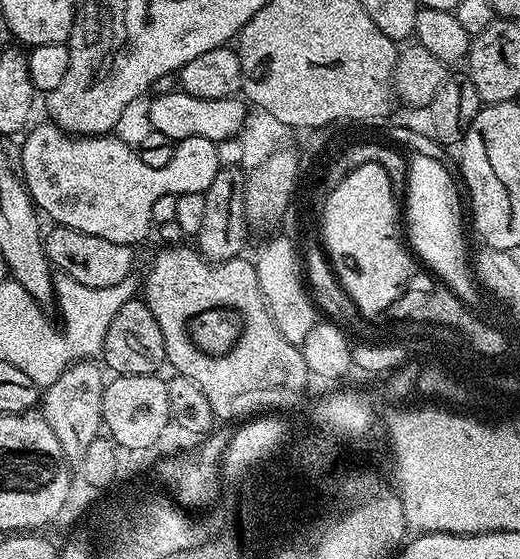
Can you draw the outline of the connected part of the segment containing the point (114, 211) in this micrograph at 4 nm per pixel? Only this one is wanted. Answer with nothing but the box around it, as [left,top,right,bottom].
[19,124,222,246]

